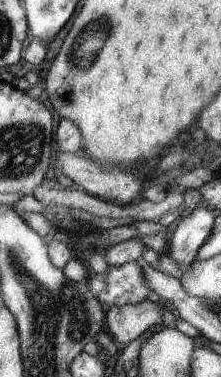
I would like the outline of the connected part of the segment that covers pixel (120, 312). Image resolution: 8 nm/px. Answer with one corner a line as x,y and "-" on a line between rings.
144,300
142,303
114,306
107,311
106,332
115,342
130,343
152,327
163,327
164,310
175,313
168,302

